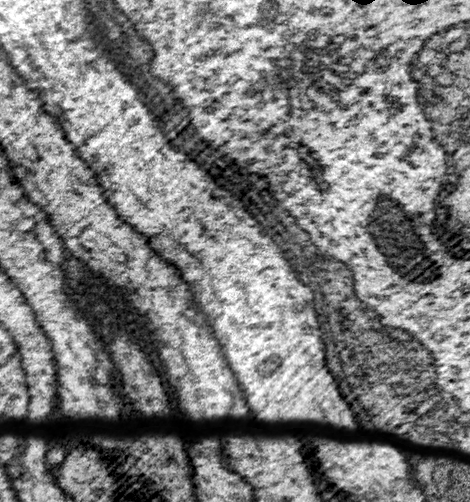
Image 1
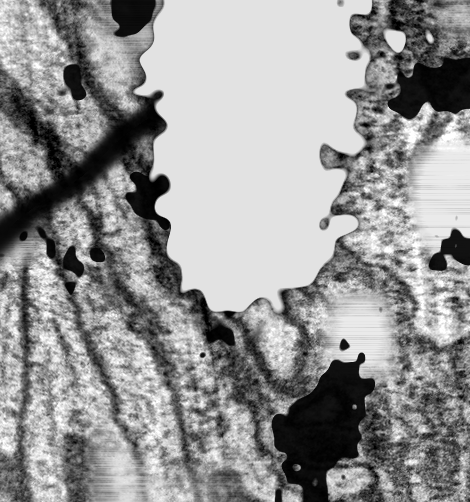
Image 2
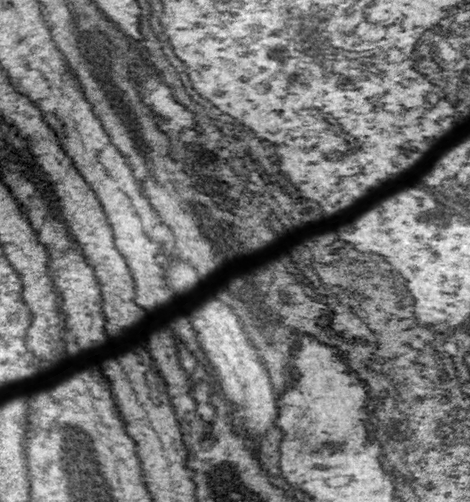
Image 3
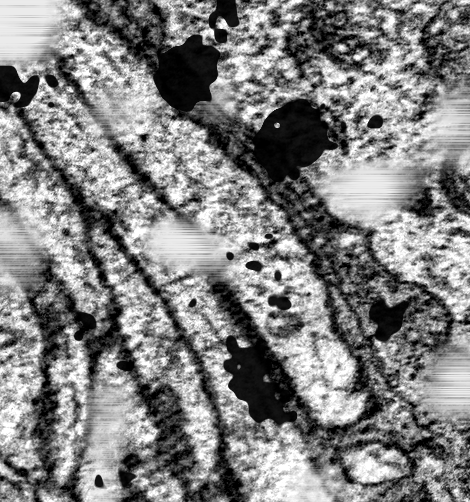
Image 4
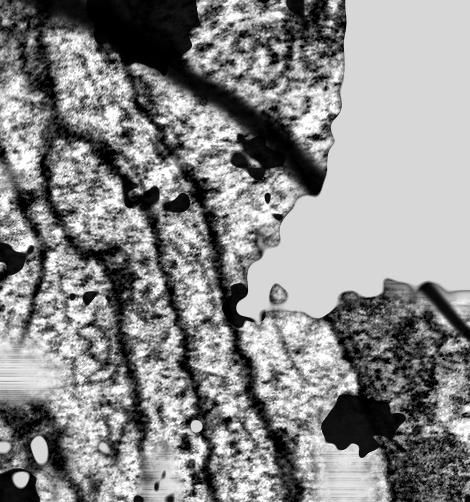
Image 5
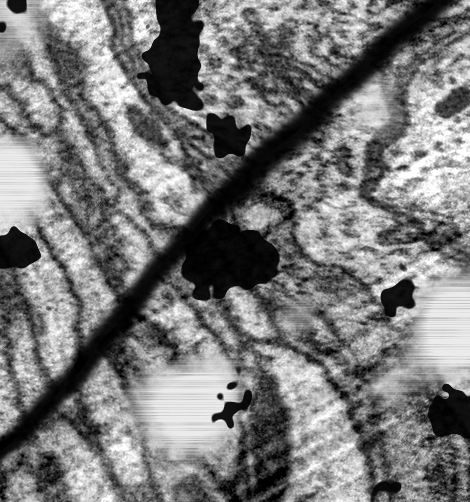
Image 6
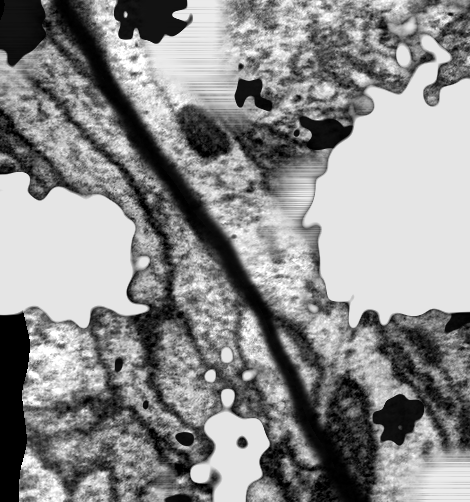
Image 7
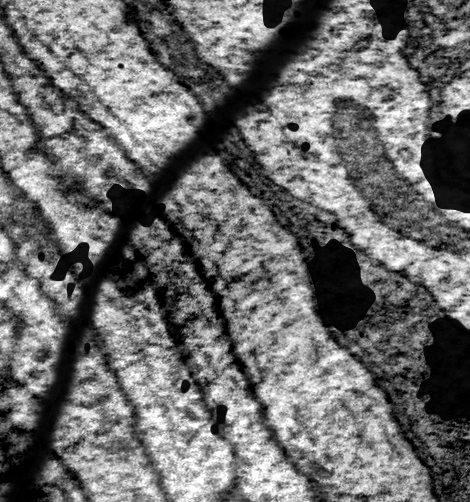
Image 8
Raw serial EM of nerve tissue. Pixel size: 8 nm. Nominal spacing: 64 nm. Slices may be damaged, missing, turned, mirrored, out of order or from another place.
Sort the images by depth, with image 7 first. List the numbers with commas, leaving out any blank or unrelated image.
7, 6, 3, 2, 4, 1, 5, 8

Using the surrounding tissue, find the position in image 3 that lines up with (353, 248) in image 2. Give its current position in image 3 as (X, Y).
(349, 237)

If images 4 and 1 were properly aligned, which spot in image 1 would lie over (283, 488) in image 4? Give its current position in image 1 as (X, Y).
(271, 485)

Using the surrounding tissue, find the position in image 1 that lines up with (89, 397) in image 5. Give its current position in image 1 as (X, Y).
(131, 446)

